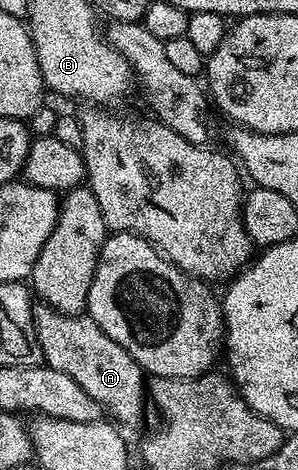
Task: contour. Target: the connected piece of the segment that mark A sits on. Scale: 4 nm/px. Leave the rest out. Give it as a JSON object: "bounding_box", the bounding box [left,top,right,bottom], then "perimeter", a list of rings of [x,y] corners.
{"bounding_box":[34,302,148,425],"perimeter":[[[38,302],[34,305],[34,325],[45,367],[68,374],[72,382],[78,383],[92,398],[96,398],[103,413],[111,421],[119,425],[134,424],[141,418],[146,404],[148,408],[148,392],[144,380],[142,384],[142,367],[135,362],[132,354],[128,354],[128,350],[124,350],[124,346],[112,342],[112,338],[100,330],[96,321],[86,314],[65,316],[55,308]]]}

